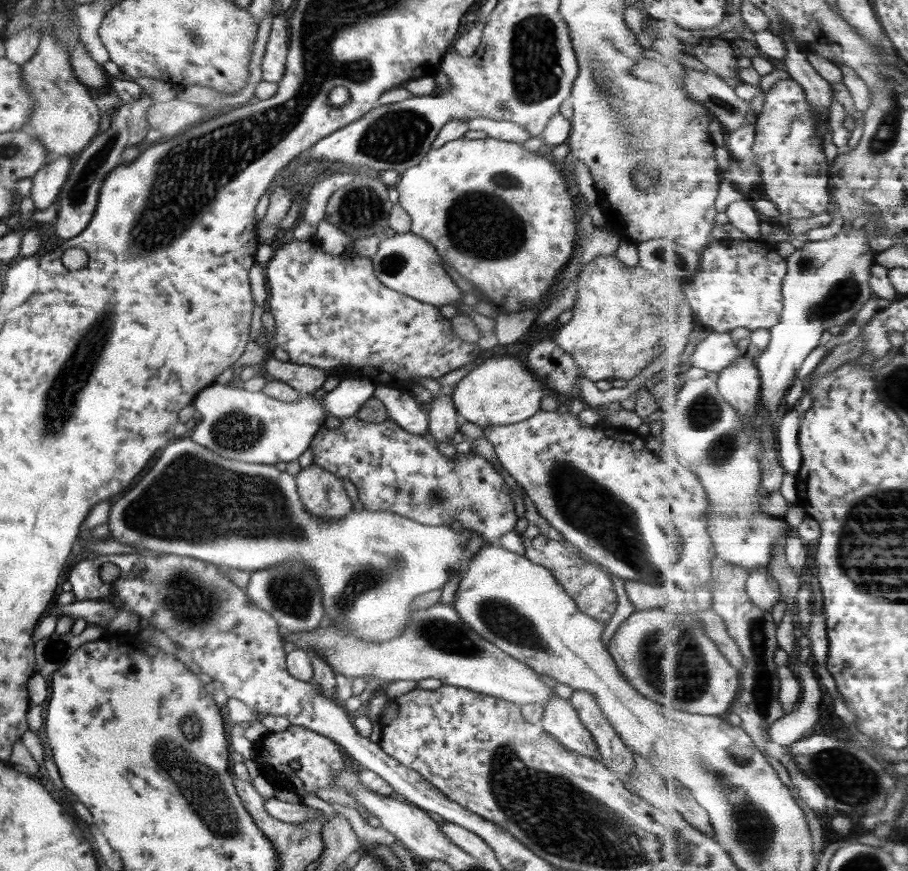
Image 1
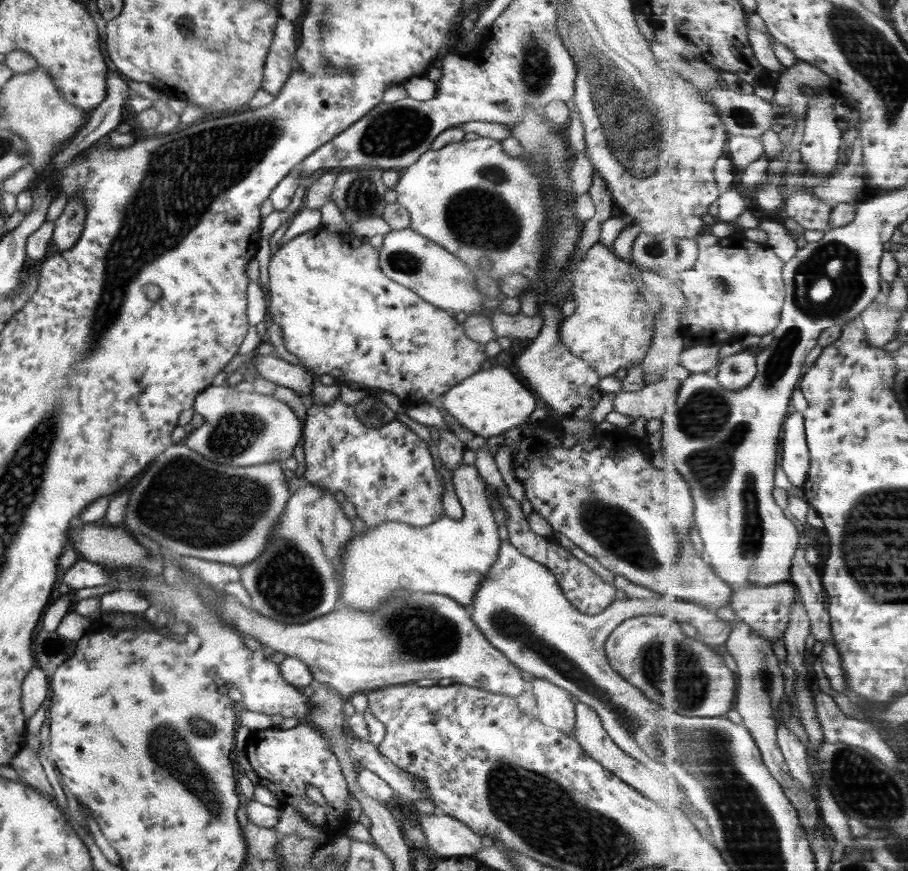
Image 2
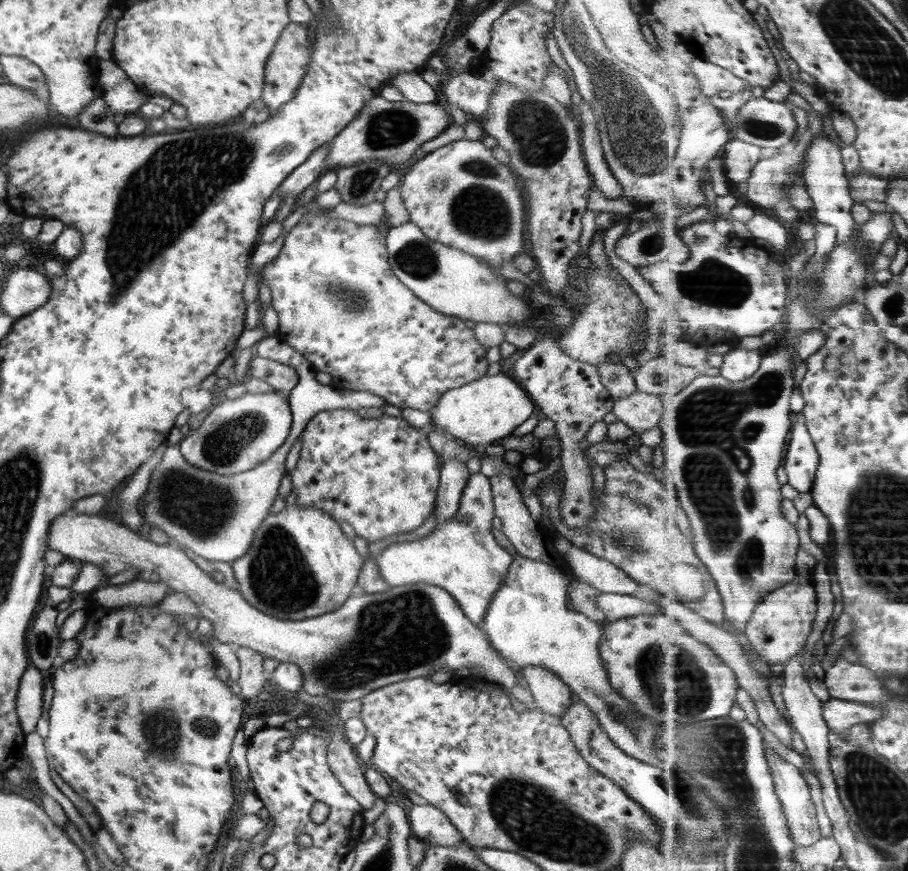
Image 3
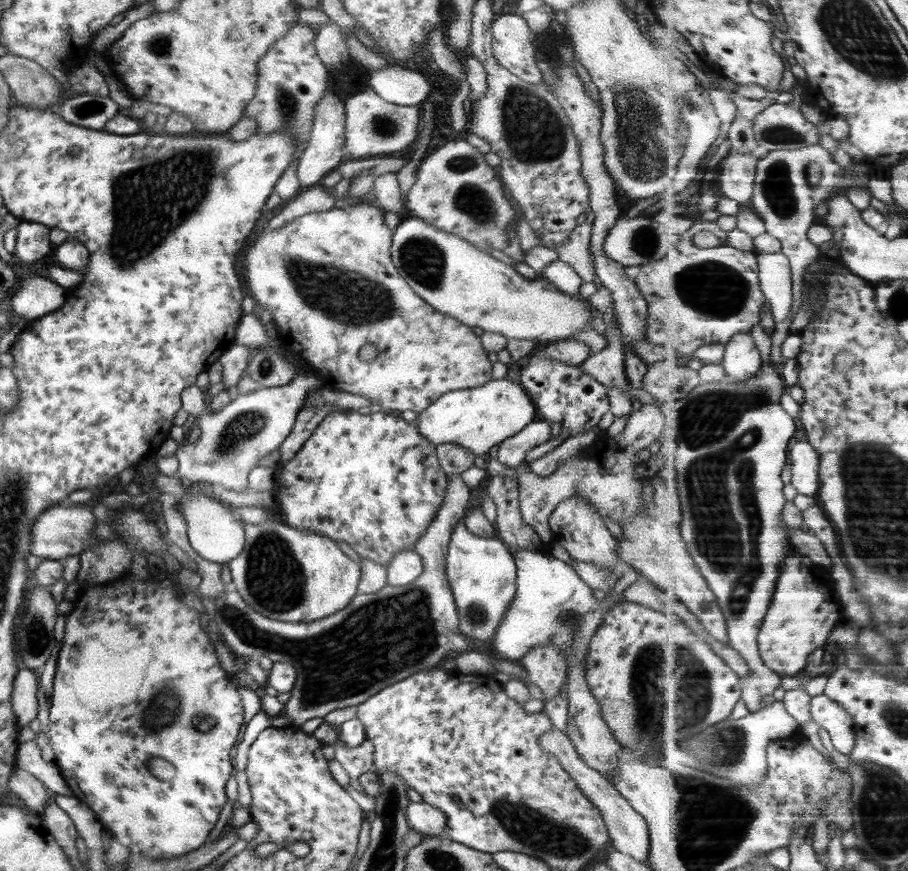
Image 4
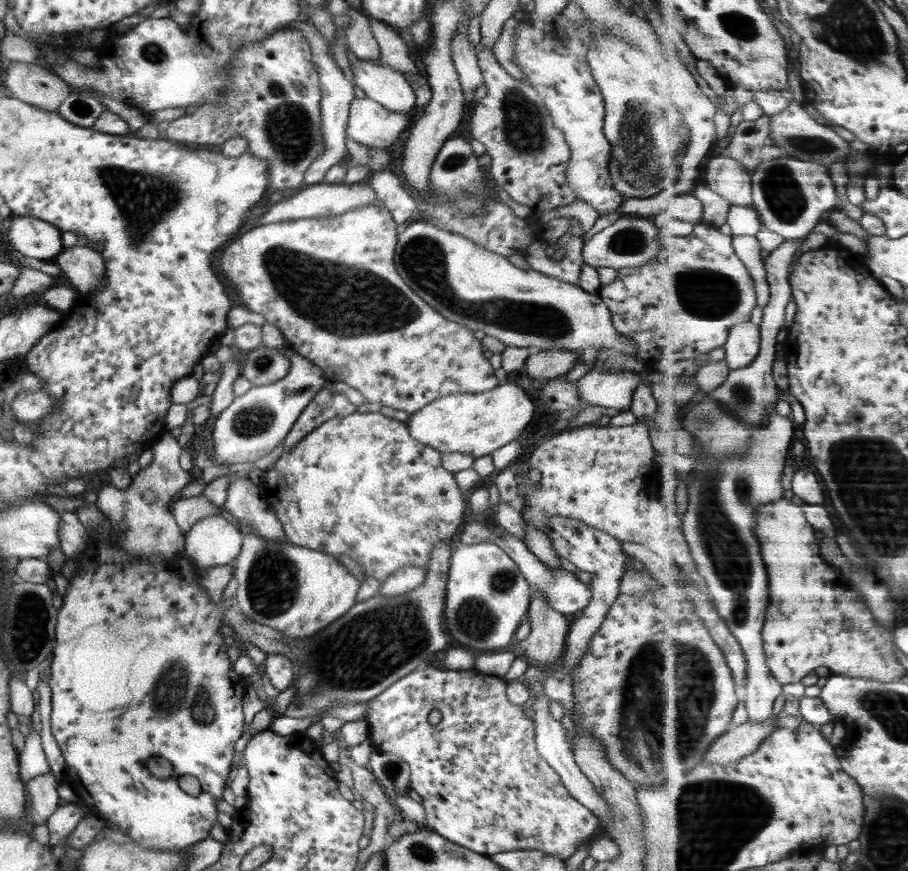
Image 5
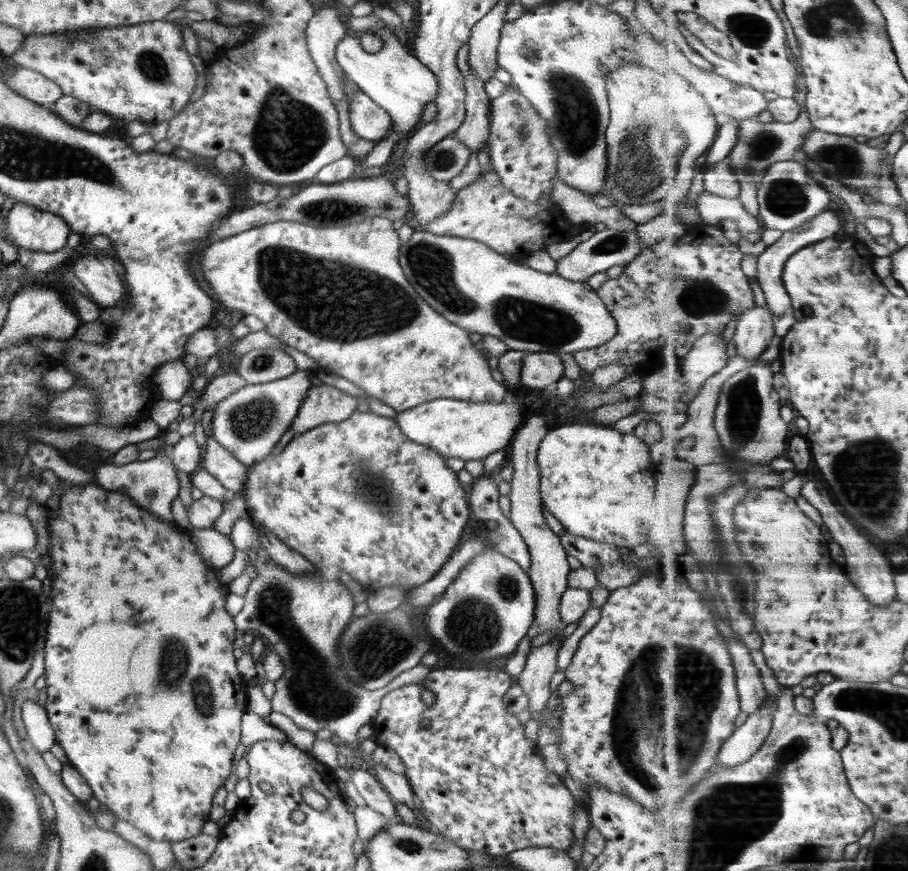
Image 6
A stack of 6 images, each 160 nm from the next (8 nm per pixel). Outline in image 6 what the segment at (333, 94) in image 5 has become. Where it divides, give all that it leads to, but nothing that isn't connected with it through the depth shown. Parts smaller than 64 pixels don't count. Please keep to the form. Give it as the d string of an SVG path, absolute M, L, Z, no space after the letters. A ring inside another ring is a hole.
M321 7L308 21L305 37L310 56L326 83L333 103L345 98L348 78L335 57L339 41L346 36L346 12L337 7Z

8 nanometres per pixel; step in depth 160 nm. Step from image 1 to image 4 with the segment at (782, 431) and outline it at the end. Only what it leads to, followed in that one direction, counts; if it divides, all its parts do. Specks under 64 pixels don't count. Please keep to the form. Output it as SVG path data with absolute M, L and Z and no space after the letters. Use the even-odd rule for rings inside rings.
M809 440L795 442L791 448L792 484L800 494L817 496L822 488L822 457Z

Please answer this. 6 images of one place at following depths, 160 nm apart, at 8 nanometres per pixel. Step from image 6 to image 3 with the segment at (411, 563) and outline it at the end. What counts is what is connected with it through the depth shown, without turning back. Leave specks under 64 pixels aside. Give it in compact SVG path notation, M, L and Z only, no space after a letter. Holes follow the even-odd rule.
M335 408L334 410L322 410L313 416L308 424L304 427L301 438L302 446L300 458L297 465L289 471L293 492L296 493L296 502L301 506L313 506L319 508L324 512L328 512L333 516L333 519L341 523L348 522L352 525L357 536L370 542L382 540L386 538L393 538L400 532L411 532L420 528L423 522L428 520L428 517L433 514L435 510L435 498L437 495L437 488L439 487L439 472L442 462L440 456L434 452L430 446L427 438L427 430L422 430L417 427L412 427L405 419L395 417L384 413L382 416L373 419L362 418L356 410L352 408Z

